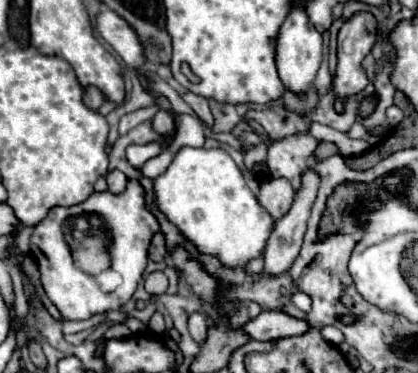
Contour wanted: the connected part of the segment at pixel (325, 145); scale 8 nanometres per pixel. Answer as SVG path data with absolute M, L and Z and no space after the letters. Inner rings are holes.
M321 142L321 144L315 148L313 154L315 154L315 160L319 162L319 160L325 160L325 158L337 154L337 146L331 144L331 142Z

